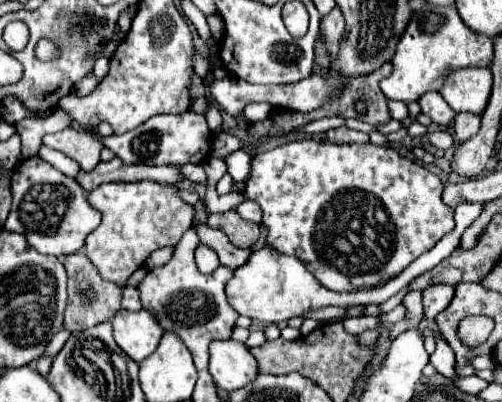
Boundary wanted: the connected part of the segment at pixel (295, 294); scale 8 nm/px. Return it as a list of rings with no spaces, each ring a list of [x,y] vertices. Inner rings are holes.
[[[468,202],[468,204],[458,204],[456,206],[456,226],[452,232],[448,232],[432,250],[428,250],[426,254],[418,256],[406,270],[402,270],[396,278],[392,278],[390,282],[386,282],[384,286],[378,288],[370,288],[370,290],[362,290],[362,292],[330,292],[326,290],[304,266],[298,258],[294,256],[286,256],[286,254],[278,254],[270,248],[262,248],[258,252],[254,252],[246,264],[242,264],[238,270],[234,270],[232,280],[226,284],[226,296],[230,306],[242,314],[248,316],[252,320],[260,320],[262,324],[278,324],[284,320],[290,320],[294,316],[302,316],[306,310],[316,310],[328,304],[334,306],[354,306],[354,304],[382,304],[386,302],[390,296],[394,296],[396,292],[400,292],[404,286],[408,286],[410,280],[414,280],[416,276],[424,274],[426,270],[434,268],[442,258],[446,258],[458,244],[460,238],[464,234],[466,228],[472,226],[472,222],[482,214],[486,202]]]

